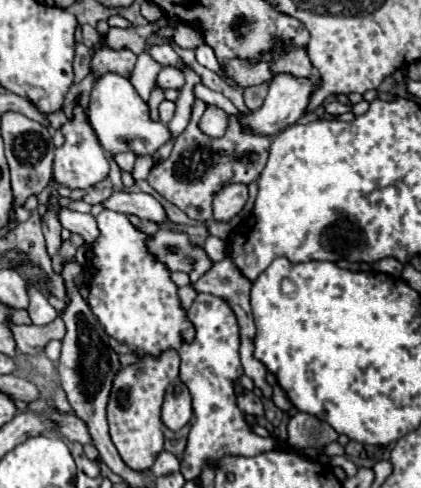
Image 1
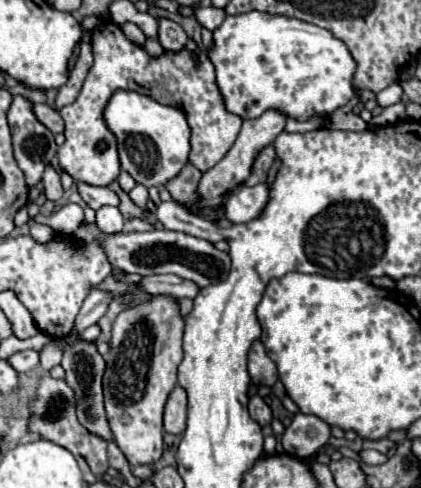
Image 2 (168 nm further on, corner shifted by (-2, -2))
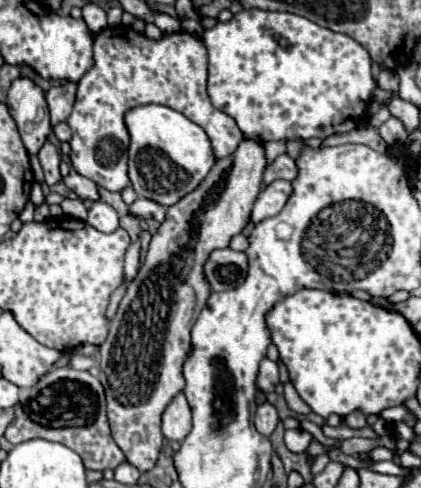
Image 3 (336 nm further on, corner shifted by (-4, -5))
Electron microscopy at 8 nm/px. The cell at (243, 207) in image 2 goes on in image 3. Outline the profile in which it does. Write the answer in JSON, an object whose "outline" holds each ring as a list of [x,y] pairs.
{"outline":[[[273,181],[271,185],[267,185],[267,189],[263,189],[255,201],[255,207],[251,211],[251,221],[261,223],[281,213],[281,209],[291,197],[291,191],[293,191],[291,181]]]}

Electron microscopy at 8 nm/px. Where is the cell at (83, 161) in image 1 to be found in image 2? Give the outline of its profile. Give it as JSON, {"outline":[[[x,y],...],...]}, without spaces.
{"outline":[[[103,20],[91,38],[95,62],[83,82],[81,94],[69,106],[59,110],[65,122],[65,144],[59,148],[57,158],[61,170],[65,170],[75,182],[87,182],[91,186],[107,186],[119,176],[119,158],[117,158],[117,144],[113,134],[109,134],[101,114],[115,90],[135,90],[139,94],[151,96],[153,100],[181,108],[187,114],[191,124],[191,154],[189,162],[197,166],[201,172],[213,168],[233,146],[241,118],[225,108],[225,100],[219,92],[213,64],[207,60],[205,54],[199,52],[199,64],[195,64],[187,50],[181,54],[163,54],[161,58],[151,58],[141,46],[129,42],[121,28],[111,20]]]}

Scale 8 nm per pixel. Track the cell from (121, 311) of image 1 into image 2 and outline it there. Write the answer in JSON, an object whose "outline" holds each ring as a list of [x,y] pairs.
{"outline":[[[103,206],[97,210],[97,228],[101,232],[121,232],[123,230],[123,216],[119,208]]]}

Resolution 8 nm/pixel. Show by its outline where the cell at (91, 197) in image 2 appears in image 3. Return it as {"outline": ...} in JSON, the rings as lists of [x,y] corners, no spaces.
{"outline":[[[71,169],[71,173],[67,177],[61,177],[61,181],[73,191],[77,193],[81,199],[91,199],[91,201],[97,201],[99,195],[97,195],[97,185],[87,179],[87,177],[81,177],[77,171]]]}

